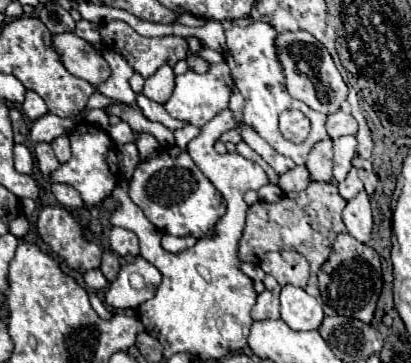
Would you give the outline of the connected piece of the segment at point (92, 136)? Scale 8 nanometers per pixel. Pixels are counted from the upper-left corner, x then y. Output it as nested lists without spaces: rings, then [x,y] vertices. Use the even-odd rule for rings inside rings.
[[[80,122],[74,132],[70,132],[70,144],[72,144],[72,158],[66,164],[60,164],[58,170],[52,172],[52,182],[64,182],[74,186],[80,194],[86,206],[94,206],[100,200],[104,200],[118,182],[118,158],[116,148],[108,134],[88,122]]]

